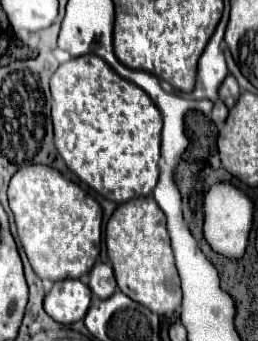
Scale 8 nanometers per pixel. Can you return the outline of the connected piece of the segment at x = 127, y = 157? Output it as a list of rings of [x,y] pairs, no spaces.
[[[85,54],[81,58],[71,58],[61,64],[51,78],[51,96],[53,96],[53,128],[55,128],[55,146],[63,156],[69,170],[73,170],[81,182],[91,186],[95,192],[105,196],[111,202],[123,204],[137,196],[149,196],[159,178],[159,134],[163,120],[159,108],[153,104],[147,92],[143,92],[133,82],[121,78],[113,68],[99,56]]]

